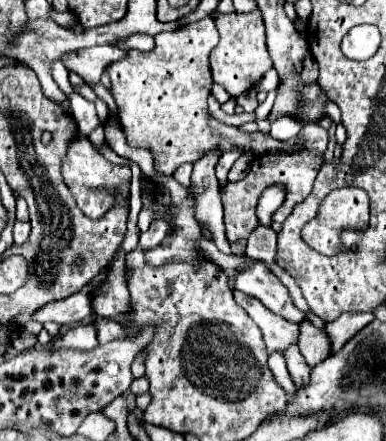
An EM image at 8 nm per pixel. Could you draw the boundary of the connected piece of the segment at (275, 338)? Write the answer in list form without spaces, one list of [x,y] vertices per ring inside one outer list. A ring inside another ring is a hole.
[[[234,294],[234,298],[262,330],[268,354],[272,354],[272,352],[284,354],[288,346],[298,344],[298,334],[300,334],[298,324],[288,322],[282,316],[266,310],[266,306],[262,306],[262,302],[258,302],[256,298],[250,298],[248,294]]]

